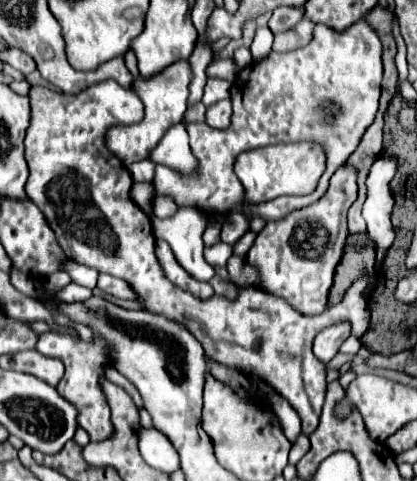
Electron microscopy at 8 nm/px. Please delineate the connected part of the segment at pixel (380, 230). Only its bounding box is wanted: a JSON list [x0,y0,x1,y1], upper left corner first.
[362,159,396,249]

